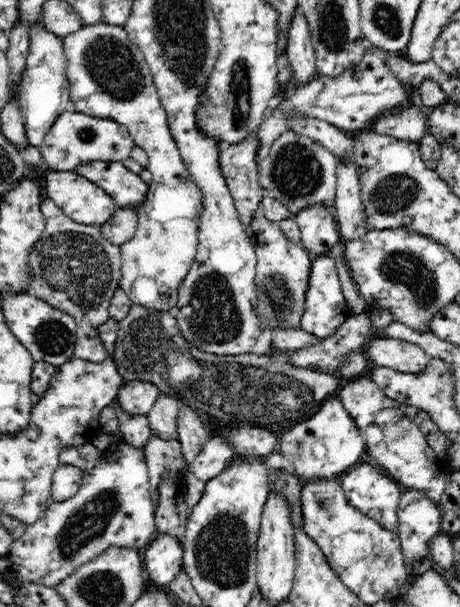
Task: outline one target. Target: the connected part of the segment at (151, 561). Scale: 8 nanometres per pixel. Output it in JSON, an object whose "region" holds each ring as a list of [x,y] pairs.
{"region":[[[158,534],[141,552],[152,587],[165,587],[183,571],[183,547],[177,537]]]}

